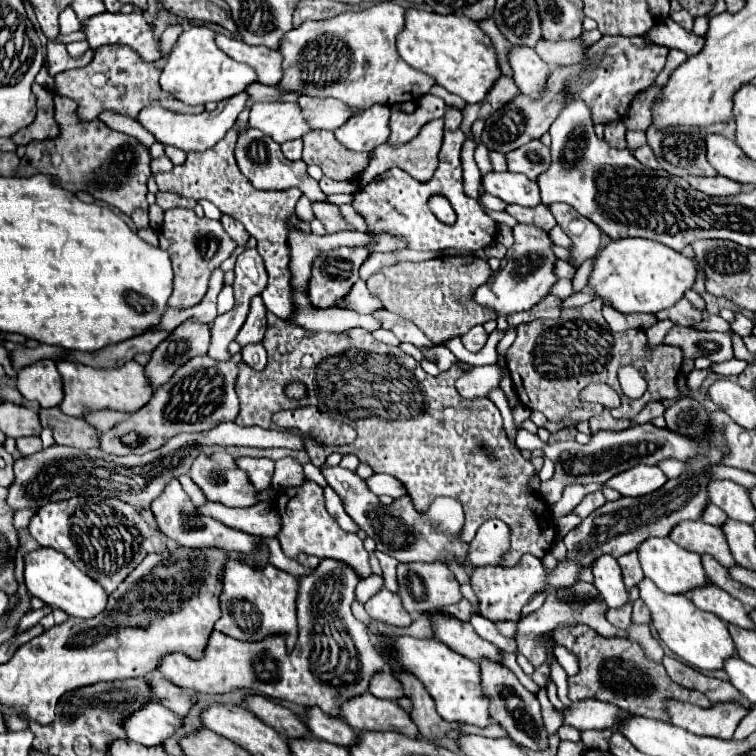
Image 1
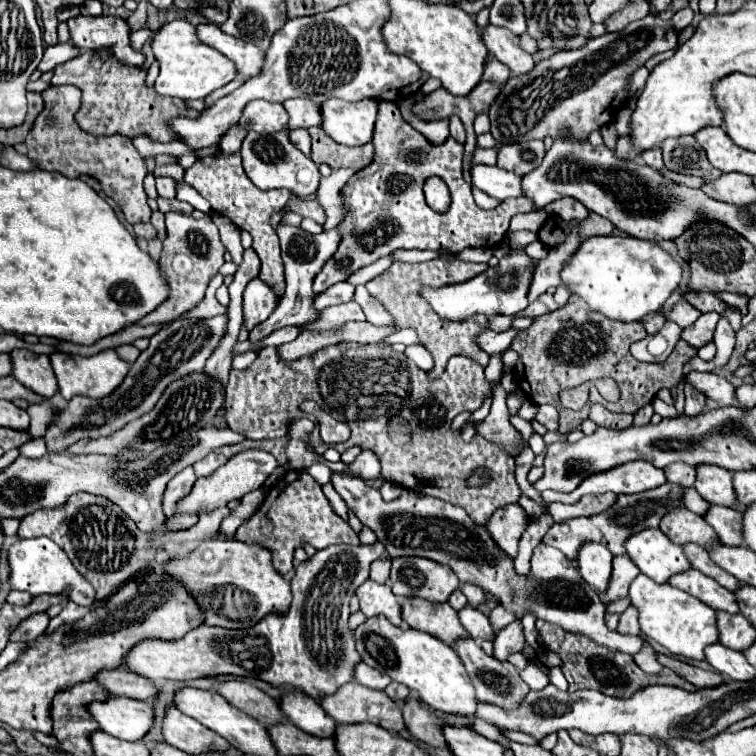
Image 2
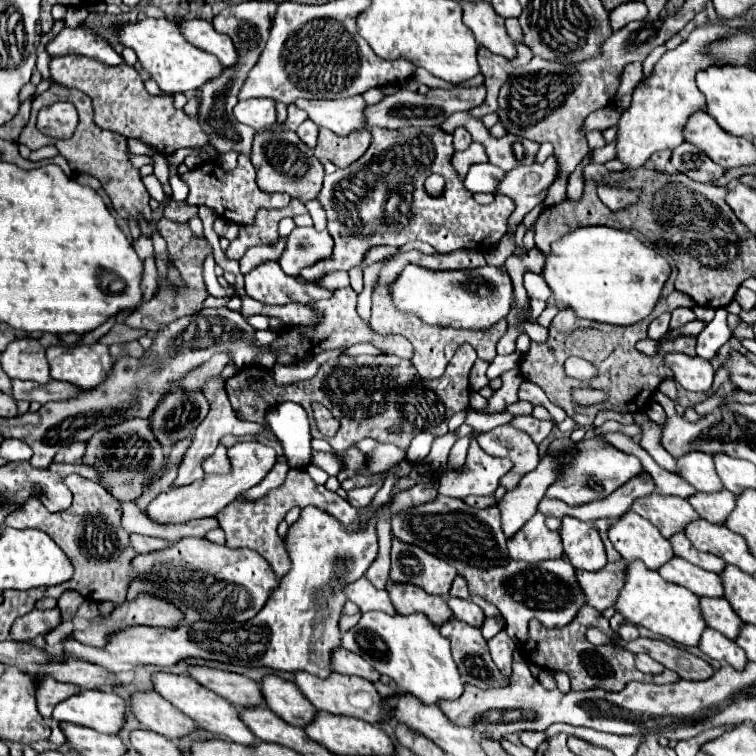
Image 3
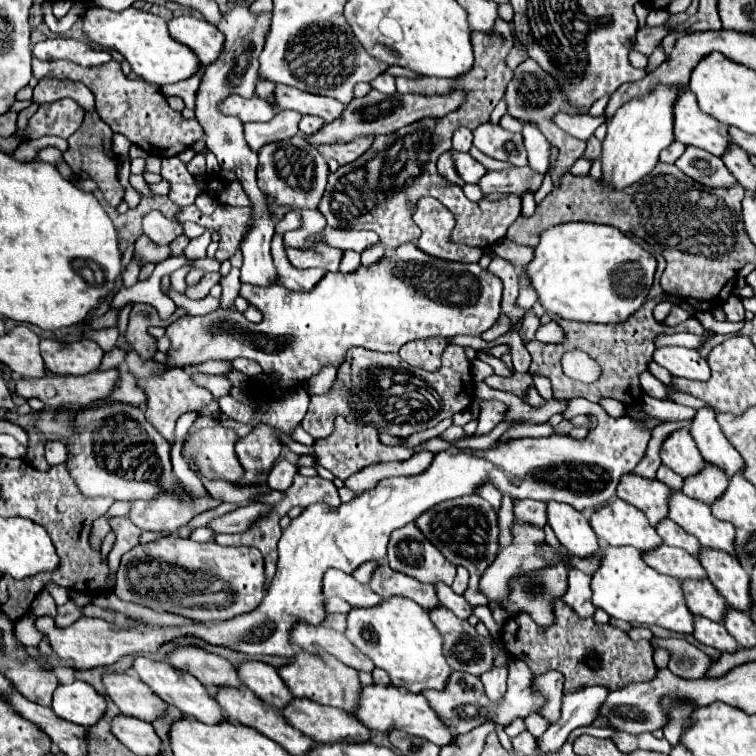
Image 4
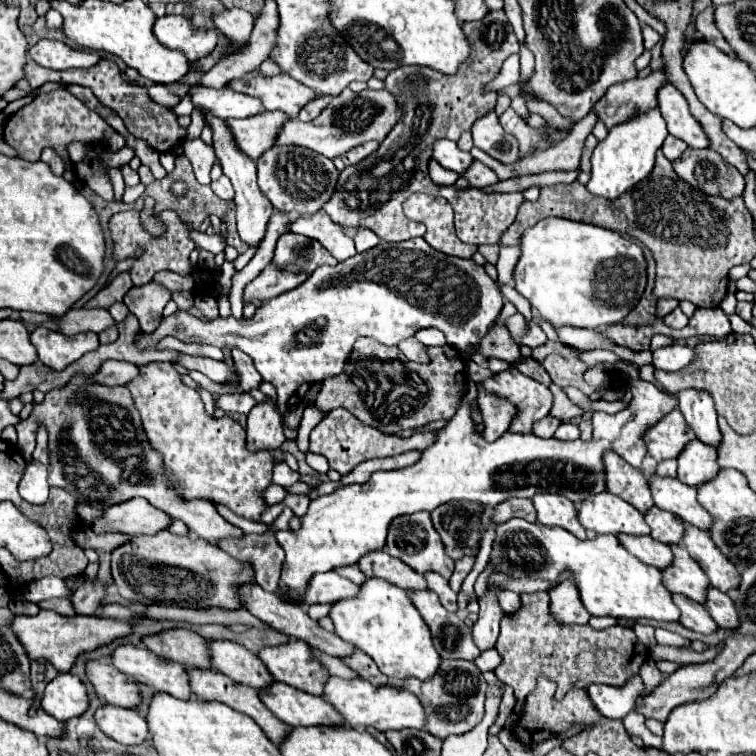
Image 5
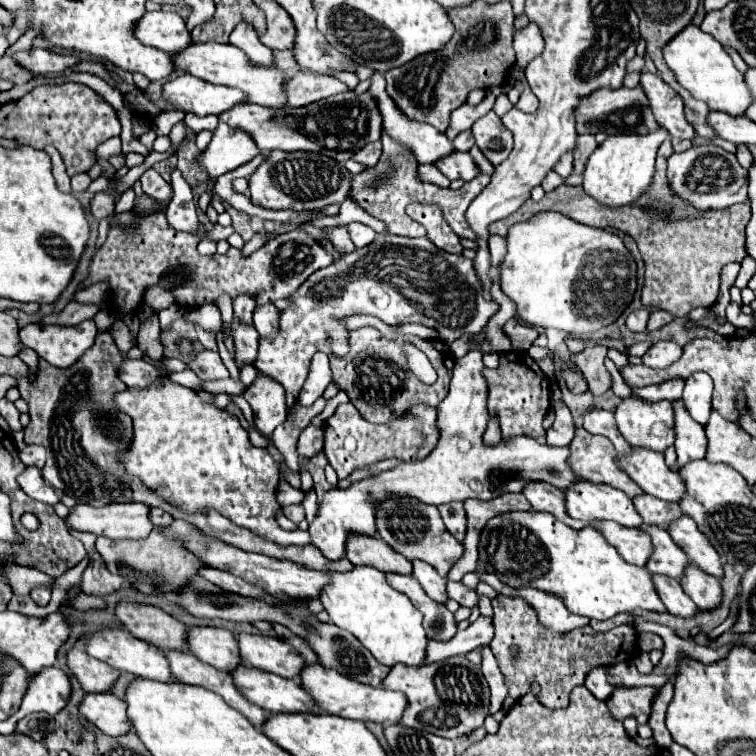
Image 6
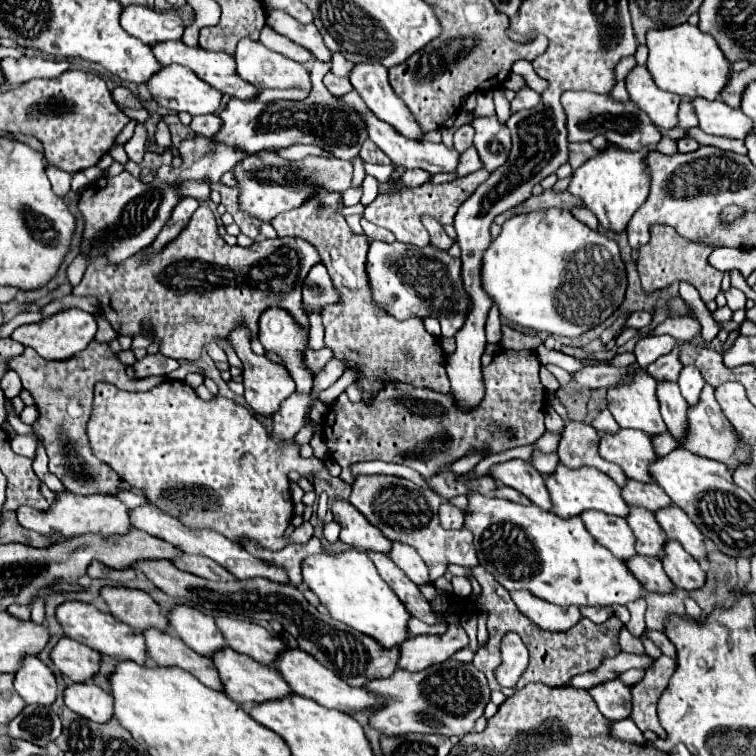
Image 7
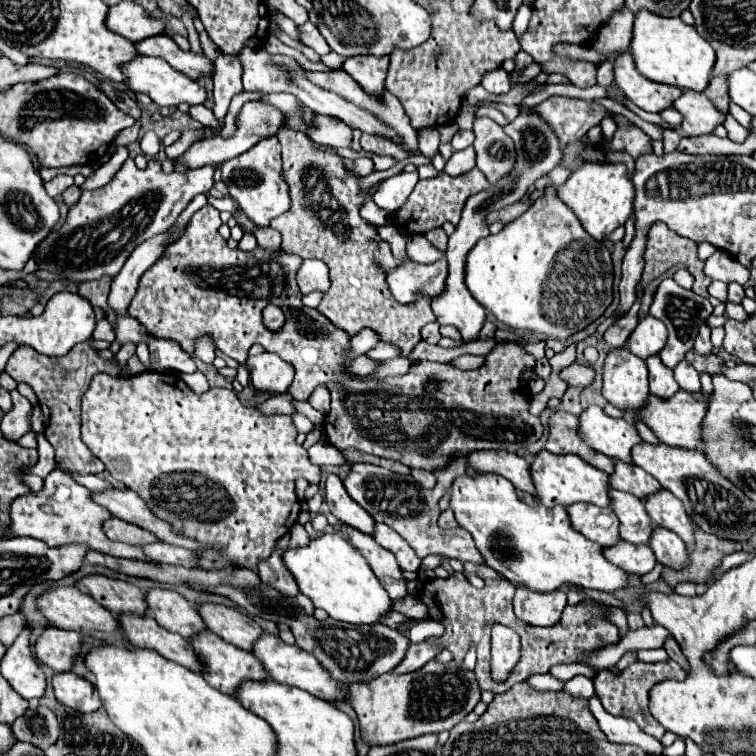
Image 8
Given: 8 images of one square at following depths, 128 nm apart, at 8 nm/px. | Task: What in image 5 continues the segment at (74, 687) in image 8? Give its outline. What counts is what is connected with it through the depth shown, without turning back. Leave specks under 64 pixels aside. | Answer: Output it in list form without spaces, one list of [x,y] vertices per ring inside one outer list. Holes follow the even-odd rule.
[[[104,704],[96,710],[96,722],[106,736],[126,746],[142,744],[150,736],[146,720],[136,710]]]

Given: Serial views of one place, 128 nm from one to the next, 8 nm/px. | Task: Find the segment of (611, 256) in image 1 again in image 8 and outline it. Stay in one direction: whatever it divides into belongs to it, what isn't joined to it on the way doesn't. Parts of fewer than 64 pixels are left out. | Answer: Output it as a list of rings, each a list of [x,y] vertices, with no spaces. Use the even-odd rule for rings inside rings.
[[[550,186],[546,188],[546,196],[540,196],[528,212],[506,224],[496,236],[490,234],[484,240],[478,240],[466,260],[466,286],[470,294],[500,322],[512,328],[546,334],[554,340],[566,340],[572,334],[588,328],[612,304],[614,268],[606,244],[594,240],[582,228],[576,214],[556,196],[556,190]]]

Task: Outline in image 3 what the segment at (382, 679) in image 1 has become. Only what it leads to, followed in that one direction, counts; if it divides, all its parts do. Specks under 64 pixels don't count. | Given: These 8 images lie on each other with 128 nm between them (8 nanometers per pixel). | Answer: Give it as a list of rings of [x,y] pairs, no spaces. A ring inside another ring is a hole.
[[[338,648],[332,654],[332,668],[338,674],[358,676],[358,678],[364,678],[368,682],[378,682],[380,680],[380,674],[366,660],[362,660],[360,656],[356,656],[354,652],[348,652],[344,648]]]

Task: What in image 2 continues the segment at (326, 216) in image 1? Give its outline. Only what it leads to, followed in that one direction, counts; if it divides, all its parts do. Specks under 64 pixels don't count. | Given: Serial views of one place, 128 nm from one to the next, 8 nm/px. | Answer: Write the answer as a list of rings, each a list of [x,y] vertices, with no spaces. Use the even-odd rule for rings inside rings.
[[[292,196],[290,202],[288,202],[288,206],[292,208],[292,212],[302,214],[304,218],[312,218],[314,222],[317,222],[320,225],[325,223],[326,214],[324,214],[322,206],[316,204],[316,202],[300,202],[300,200],[296,200],[296,196]]]

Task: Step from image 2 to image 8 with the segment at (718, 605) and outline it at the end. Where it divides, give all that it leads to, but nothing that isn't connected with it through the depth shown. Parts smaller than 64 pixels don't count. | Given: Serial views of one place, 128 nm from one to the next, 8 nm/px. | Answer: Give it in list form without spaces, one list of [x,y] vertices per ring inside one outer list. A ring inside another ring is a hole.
[[[574,504],[568,508],[572,526],[588,540],[598,542],[604,548],[620,542],[620,520],[612,508],[596,508],[592,504]]]

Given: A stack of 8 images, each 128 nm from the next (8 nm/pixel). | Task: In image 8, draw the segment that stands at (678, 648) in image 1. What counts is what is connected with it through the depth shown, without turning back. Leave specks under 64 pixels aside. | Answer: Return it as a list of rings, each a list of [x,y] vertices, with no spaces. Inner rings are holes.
[[[464,474],[456,478],[452,484],[450,508],[454,510],[458,524],[472,534],[476,548],[484,558],[484,564],[496,570],[516,588],[528,588],[532,592],[556,592],[570,584],[584,590],[616,592],[630,586],[628,574],[606,560],[606,556],[602,554],[602,546],[592,540],[586,540],[580,532],[572,528],[566,508],[544,508],[542,504],[528,506],[516,496],[516,488],[502,476],[478,474],[476,478],[470,478]]]

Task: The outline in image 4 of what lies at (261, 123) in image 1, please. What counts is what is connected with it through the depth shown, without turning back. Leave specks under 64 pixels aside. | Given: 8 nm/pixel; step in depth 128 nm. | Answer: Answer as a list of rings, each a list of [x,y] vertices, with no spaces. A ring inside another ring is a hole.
[[[230,96],[228,100],[224,100],[224,104],[220,104],[220,108],[224,108],[224,114],[236,116],[242,122],[268,122],[276,114],[274,106],[258,96],[252,96],[248,100],[240,96]]]

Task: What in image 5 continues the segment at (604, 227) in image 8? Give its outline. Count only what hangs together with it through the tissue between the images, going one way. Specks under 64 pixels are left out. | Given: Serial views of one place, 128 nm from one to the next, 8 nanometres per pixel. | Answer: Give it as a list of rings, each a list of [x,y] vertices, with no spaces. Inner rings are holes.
[[[652,108],[650,112],[640,112],[640,116],[634,116],[610,128],[608,136],[602,142],[598,142],[592,154],[592,178],[586,184],[586,188],[592,194],[604,196],[608,200],[614,200],[616,196],[624,194],[628,188],[632,188],[652,172],[656,152],[658,148],[662,148],[666,136],[666,122],[658,108]]]

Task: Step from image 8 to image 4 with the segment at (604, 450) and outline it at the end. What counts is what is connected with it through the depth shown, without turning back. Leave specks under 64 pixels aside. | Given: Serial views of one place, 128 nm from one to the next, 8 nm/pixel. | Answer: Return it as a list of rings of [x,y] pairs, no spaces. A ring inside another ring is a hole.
[[[674,492],[670,500],[670,520],[674,520],[688,534],[696,536],[704,548],[734,554],[736,528],[728,522],[716,520],[706,504],[700,504],[682,492]]]

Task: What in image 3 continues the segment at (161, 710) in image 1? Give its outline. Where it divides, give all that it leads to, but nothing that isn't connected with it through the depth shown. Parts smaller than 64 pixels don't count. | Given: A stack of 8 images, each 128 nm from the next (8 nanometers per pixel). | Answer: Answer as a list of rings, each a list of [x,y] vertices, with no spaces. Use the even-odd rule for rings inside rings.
[[[84,690],[76,696],[60,702],[54,708],[54,714],[48,721],[51,728],[49,741],[58,746],[66,744],[65,737],[59,728],[60,722],[72,722],[72,724],[88,726],[88,728],[94,728],[96,732],[102,732],[102,734],[118,734],[126,722],[126,712],[128,712],[128,706],[126,706],[124,698],[120,698],[118,694],[102,692],[102,690]]]

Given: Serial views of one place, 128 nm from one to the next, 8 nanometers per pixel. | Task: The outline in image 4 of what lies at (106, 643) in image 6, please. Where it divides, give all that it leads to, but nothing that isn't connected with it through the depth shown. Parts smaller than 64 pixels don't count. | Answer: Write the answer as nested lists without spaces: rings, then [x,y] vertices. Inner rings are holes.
[[[138,656],[134,660],[134,670],[136,670],[136,674],[140,676],[142,682],[146,682],[164,702],[176,706],[184,716],[190,716],[190,718],[194,718],[202,724],[220,724],[220,722],[226,720],[220,704],[214,698],[214,690],[200,684],[200,680],[190,676],[188,672],[174,670],[166,662],[156,662],[156,660],[150,660],[150,658],[144,658],[144,656]]]

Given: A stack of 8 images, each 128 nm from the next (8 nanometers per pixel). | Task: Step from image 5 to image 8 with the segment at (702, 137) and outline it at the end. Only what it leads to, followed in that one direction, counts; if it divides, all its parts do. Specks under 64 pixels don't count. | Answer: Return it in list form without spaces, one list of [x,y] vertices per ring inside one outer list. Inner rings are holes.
[[[620,54],[614,64],[616,86],[630,98],[638,108],[646,112],[660,114],[670,108],[676,98],[680,98],[680,88],[668,88],[664,84],[652,84],[652,80],[640,76],[634,58],[630,54]]]

